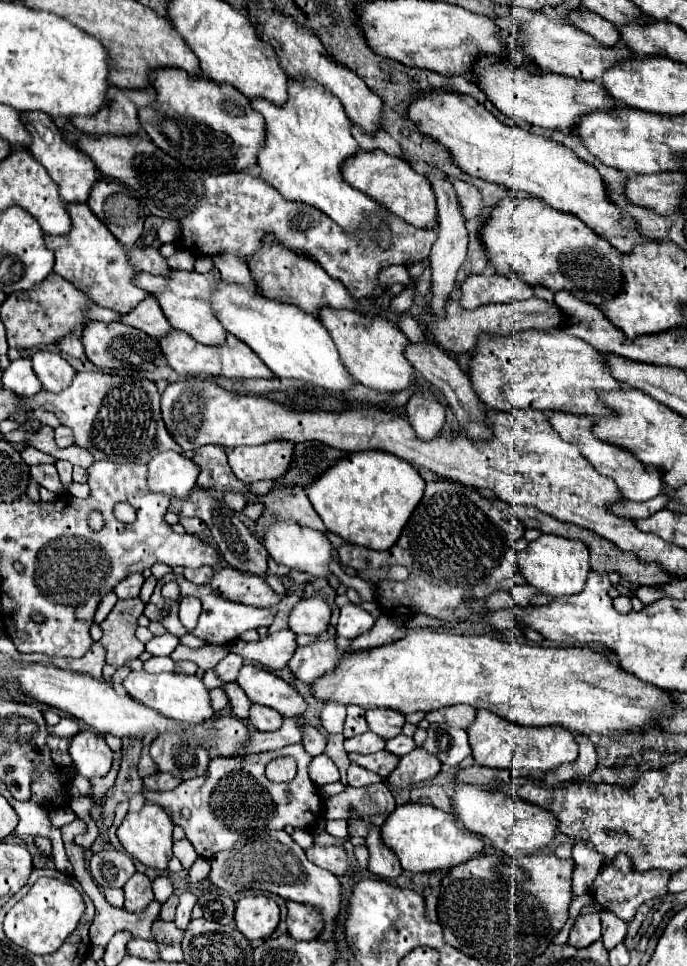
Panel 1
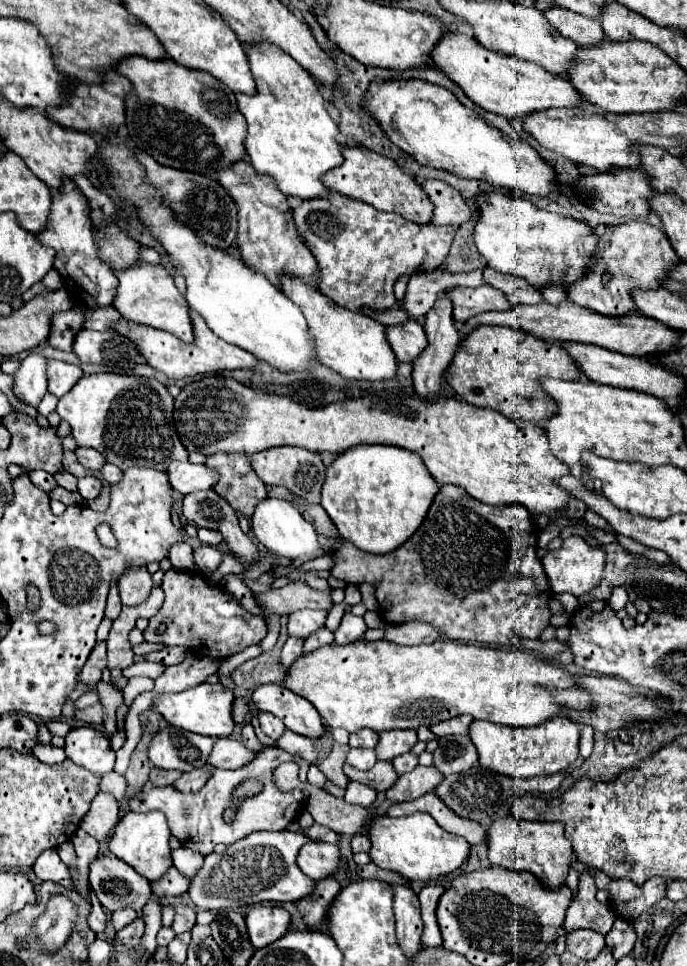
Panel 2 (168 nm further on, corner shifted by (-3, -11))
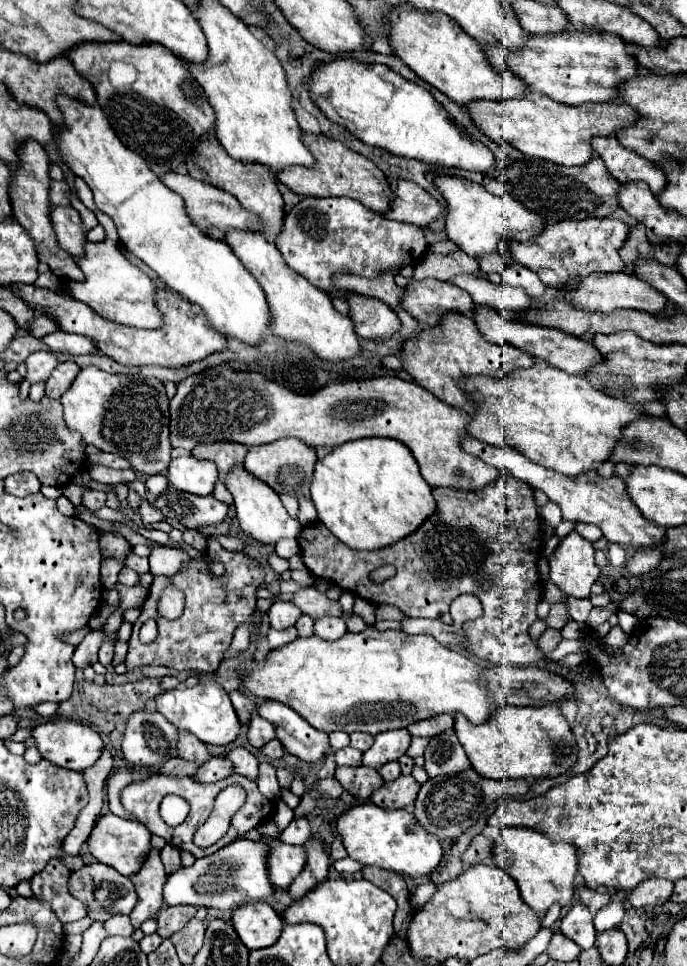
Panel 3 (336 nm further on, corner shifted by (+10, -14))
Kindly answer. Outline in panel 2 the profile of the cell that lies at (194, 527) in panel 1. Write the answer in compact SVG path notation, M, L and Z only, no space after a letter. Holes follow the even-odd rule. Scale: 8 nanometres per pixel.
M199 529L199 541L215 547L215 545L219 545L223 541L223 535L217 533L217 531L211 531L211 529Z

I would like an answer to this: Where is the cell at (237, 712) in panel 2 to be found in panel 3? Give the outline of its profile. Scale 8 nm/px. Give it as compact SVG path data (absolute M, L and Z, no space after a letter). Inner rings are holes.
M230 692L230 700L232 700L232 706L234 706L234 710L236 710L236 716L238 716L240 724L246 724L246 722L250 720L250 714L252 714L254 708L256 708L256 702L250 700L250 698L246 698L246 696L240 694L240 692Z

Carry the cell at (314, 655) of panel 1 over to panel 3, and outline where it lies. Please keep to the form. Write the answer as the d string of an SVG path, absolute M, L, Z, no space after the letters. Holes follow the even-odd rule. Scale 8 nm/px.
M302 616L300 622L296 622L296 630L298 630L298 636L300 638L314 636L314 620L308 618L308 616Z

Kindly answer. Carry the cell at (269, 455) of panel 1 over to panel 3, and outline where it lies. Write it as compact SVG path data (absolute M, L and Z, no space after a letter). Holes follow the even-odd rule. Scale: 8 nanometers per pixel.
M282 438L280 442L272 442L272 444L264 444L264 446L254 446L248 450L246 460L244 460L244 468L260 478L262 482L266 482L274 492L278 494L290 494L290 496L304 496L308 498L310 492L310 482L312 482L312 474L314 474L314 464L316 464L316 452L310 446L304 446L304 442L296 442L296 438ZM282 470L284 470L284 482L282 482Z

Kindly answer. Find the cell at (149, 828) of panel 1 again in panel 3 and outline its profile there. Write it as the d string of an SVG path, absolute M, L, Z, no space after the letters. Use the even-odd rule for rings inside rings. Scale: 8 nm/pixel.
M108 812L108 814L100 816L100 820L96 820L96 828L92 830L92 834L88 838L88 848L90 848L90 854L98 862L116 868L122 876L132 876L142 868L142 864L148 858L150 838L152 838L152 834L142 822L126 820L126 818L120 818L120 816L114 816L112 812Z

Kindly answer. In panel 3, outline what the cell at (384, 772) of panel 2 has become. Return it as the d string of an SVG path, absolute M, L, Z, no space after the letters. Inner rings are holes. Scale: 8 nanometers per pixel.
M338 766L334 776L338 776L338 782L344 786L346 792L350 792L352 796L356 796L360 800L368 800L370 794L384 784L378 770L366 768L366 766L358 766L358 768L340 768Z

